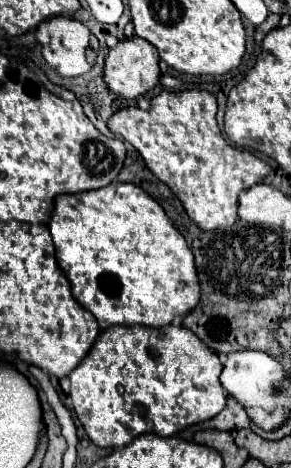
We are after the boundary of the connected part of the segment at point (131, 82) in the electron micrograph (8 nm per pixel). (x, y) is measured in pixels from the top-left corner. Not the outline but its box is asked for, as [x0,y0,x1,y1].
[104,37,160,99]

